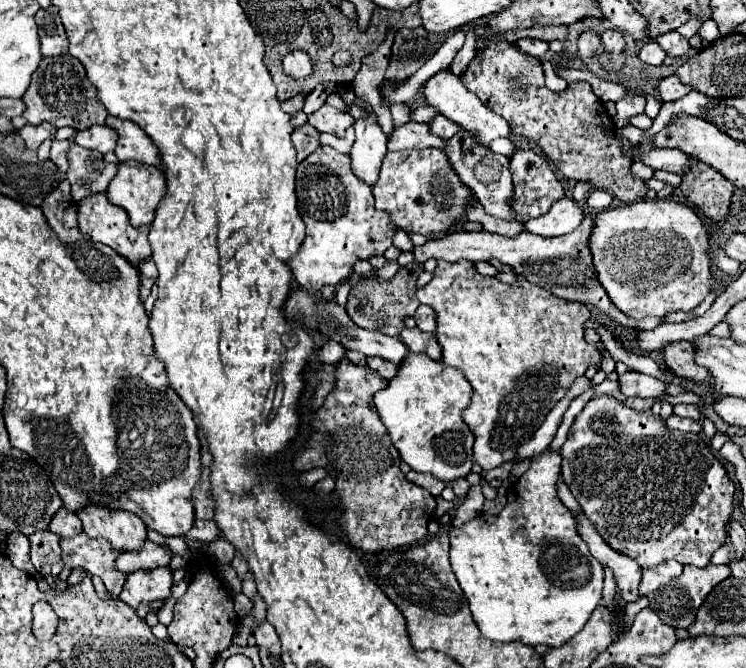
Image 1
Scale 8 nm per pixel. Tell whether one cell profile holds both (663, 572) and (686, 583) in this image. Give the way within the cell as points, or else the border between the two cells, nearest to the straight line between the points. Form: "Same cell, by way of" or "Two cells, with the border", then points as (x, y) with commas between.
Two cells, with the border (645, 597), (648, 593), (652, 593), (652, 591), (660, 589), (666, 583), (670, 583), (672, 579), (678, 578), (683, 571), (683, 566)

